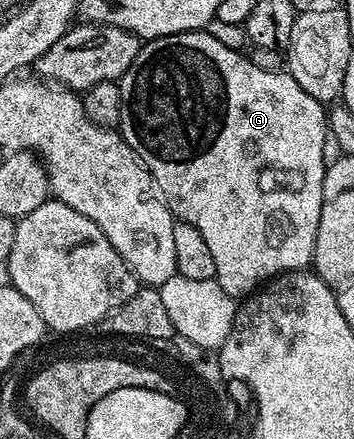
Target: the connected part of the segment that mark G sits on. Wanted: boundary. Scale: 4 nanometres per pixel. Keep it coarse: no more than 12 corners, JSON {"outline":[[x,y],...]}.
{"outline":[[209,30],[120,134],[224,293],[314,262],[328,111]]}

